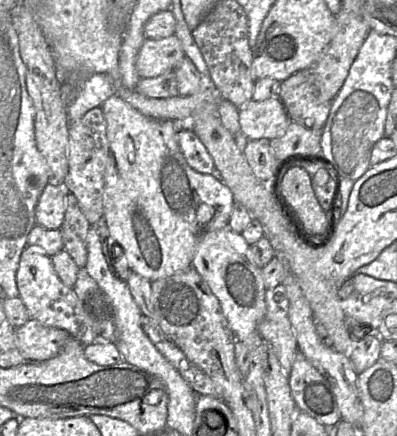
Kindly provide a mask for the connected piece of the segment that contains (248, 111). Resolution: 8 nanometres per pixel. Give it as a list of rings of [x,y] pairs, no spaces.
[[[279,97],[250,100],[238,109],[241,132],[249,140],[272,140],[283,136],[290,119]]]

